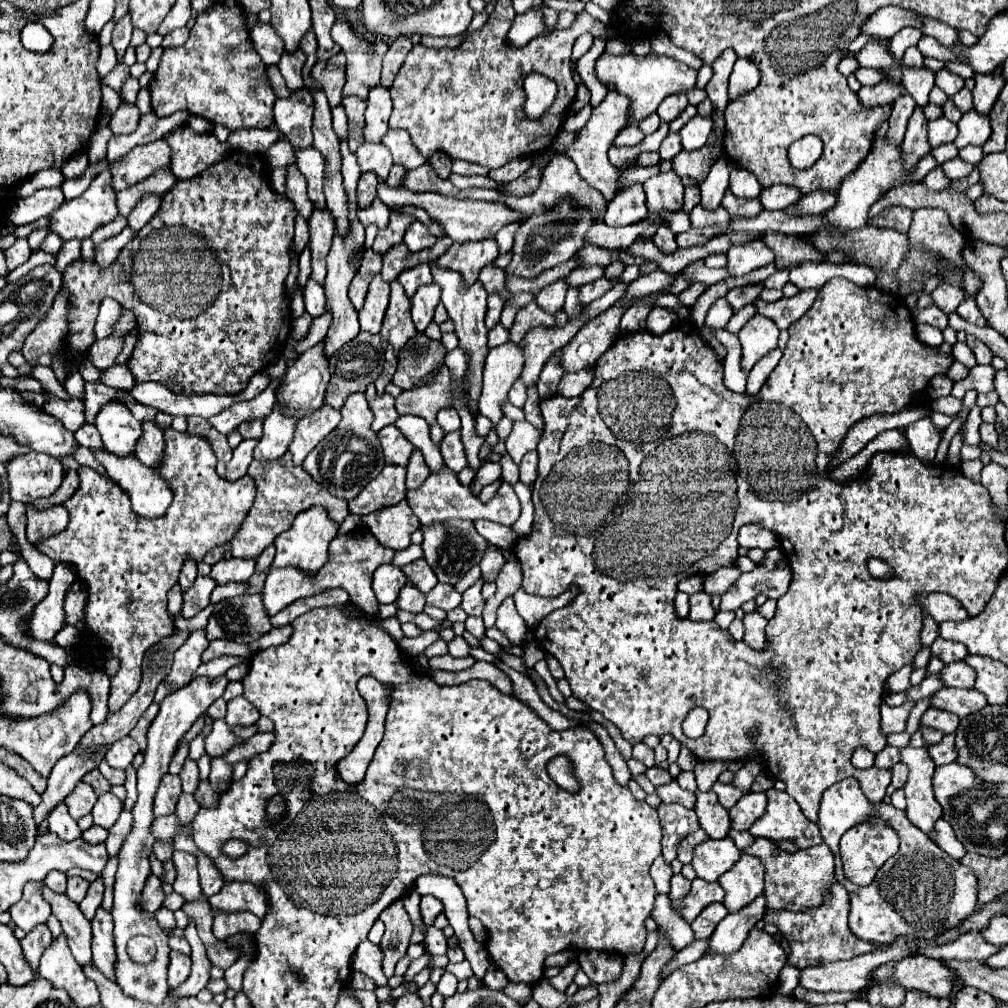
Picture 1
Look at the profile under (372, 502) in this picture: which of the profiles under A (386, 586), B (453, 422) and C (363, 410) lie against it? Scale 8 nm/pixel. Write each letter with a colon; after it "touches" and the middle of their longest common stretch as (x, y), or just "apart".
A: apart
B: apart
C: touches (367, 483)

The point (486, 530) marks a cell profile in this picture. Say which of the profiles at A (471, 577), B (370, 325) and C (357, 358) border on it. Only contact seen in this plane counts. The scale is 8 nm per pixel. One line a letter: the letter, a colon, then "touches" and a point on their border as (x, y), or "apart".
A: apart
B: apart
C: apart

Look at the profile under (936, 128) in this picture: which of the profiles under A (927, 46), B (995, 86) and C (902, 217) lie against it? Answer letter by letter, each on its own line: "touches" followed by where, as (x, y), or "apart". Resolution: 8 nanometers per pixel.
A: apart
B: apart
C: apart

